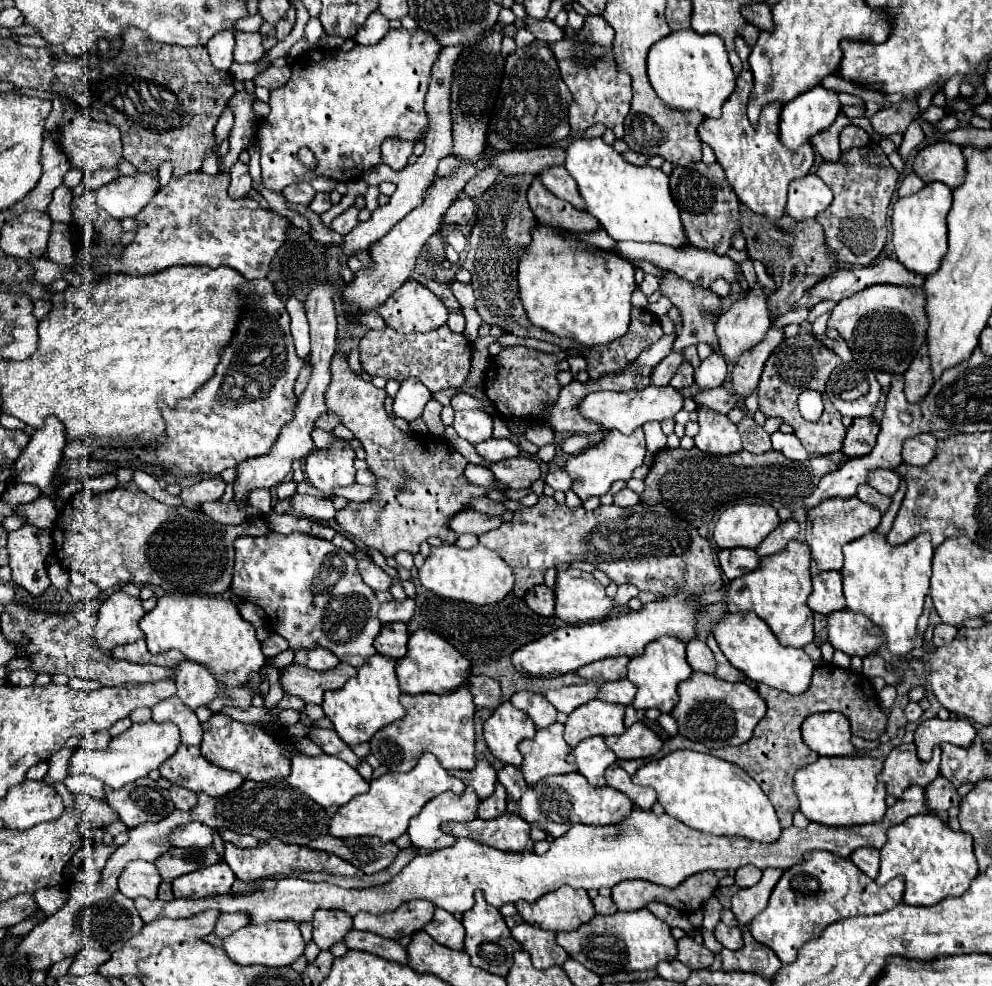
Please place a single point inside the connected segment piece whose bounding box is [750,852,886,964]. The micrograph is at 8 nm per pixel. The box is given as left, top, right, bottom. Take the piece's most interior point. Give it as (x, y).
(824, 888)

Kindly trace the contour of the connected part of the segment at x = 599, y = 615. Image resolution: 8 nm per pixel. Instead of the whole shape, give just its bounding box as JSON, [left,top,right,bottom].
[554,568,614,624]

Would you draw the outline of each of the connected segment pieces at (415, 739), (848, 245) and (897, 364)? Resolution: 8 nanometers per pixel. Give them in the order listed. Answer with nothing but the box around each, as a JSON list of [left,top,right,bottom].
[[370,686,476,772],[816,144,898,266],[828,284,928,374]]

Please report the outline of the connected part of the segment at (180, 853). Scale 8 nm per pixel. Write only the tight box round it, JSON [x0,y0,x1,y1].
[156,848,202,882]

